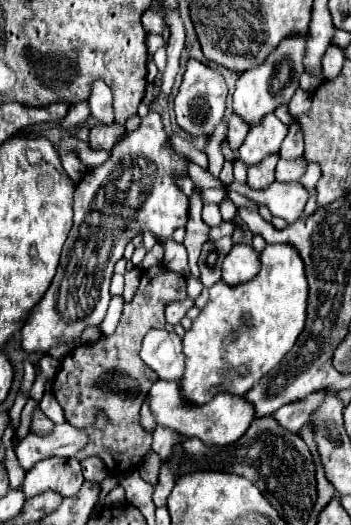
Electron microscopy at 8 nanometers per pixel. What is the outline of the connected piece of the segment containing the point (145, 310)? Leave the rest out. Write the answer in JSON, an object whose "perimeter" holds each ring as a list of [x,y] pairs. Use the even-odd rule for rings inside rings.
{"perimeter":[[[163,264],[153,266],[143,272],[135,298],[125,304],[115,334],[101,336],[93,344],[81,344],[63,358],[53,382],[53,394],[65,412],[65,420],[75,428],[85,430],[89,436],[85,448],[75,456],[79,462],[97,456],[103,460],[109,474],[119,476],[137,468],[149,454],[153,434],[139,424],[139,410],[149,388],[157,382],[157,374],[153,374],[153,370],[149,370],[139,358],[141,340],[149,330],[165,328],[163,312],[167,304],[185,298],[185,278],[167,270]],[[99,410],[107,416],[107,424],[101,430],[93,426]]]}

